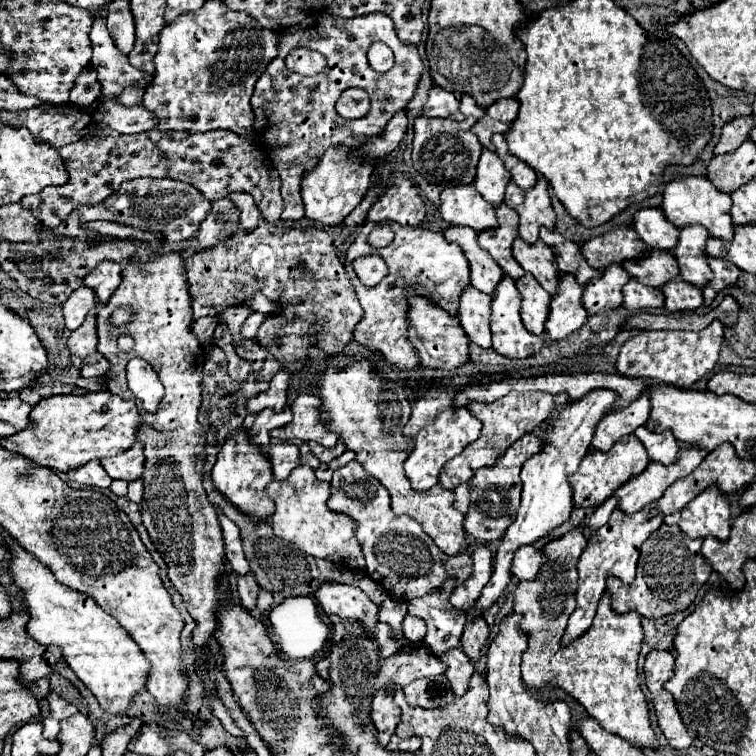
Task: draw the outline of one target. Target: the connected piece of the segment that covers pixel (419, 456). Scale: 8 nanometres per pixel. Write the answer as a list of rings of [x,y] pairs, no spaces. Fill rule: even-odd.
[[[439,386],[429,388],[423,396],[413,402],[411,418],[403,428],[405,436],[411,436],[415,442],[413,452],[405,460],[405,476],[411,480],[415,490],[429,490],[439,484],[439,472],[443,464],[459,454],[469,442],[477,440],[481,434],[481,424],[475,416],[469,414],[467,408],[459,408],[455,404],[455,396],[459,394],[459,386]]]

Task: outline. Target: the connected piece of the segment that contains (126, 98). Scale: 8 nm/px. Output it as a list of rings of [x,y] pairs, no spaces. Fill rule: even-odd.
[[[131,84],[117,96],[117,102],[123,104],[123,106],[137,106],[141,102],[143,94],[145,94],[143,88],[139,88],[137,84]]]

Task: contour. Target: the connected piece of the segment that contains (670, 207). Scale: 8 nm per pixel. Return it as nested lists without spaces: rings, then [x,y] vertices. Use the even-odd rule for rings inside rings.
[[[675,176],[663,192],[663,212],[671,224],[683,228],[687,224],[703,224],[711,236],[731,240],[733,238],[733,222],[731,222],[731,196],[719,192],[707,176]]]

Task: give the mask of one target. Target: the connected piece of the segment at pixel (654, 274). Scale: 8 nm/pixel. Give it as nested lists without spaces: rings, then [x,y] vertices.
[[[647,250],[647,256],[631,260],[631,264],[623,264],[623,268],[629,272],[629,276],[655,288],[667,284],[679,274],[675,256],[671,252],[659,252],[659,250]]]

